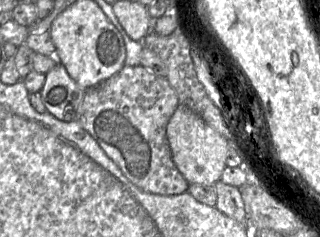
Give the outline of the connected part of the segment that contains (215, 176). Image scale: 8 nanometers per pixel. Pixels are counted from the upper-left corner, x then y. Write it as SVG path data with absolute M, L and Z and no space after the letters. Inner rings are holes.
M179 104L167 124L166 136L173 162L189 184L215 185L220 181L226 167L229 142L198 114Z

